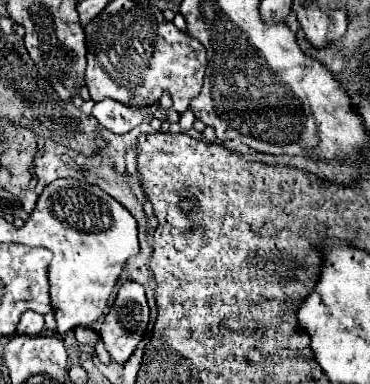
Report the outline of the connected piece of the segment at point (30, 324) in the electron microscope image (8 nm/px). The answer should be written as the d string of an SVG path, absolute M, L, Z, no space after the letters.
M24 312L18 324L18 334L28 334L28 336L36 336L44 330L44 316L38 312Z

